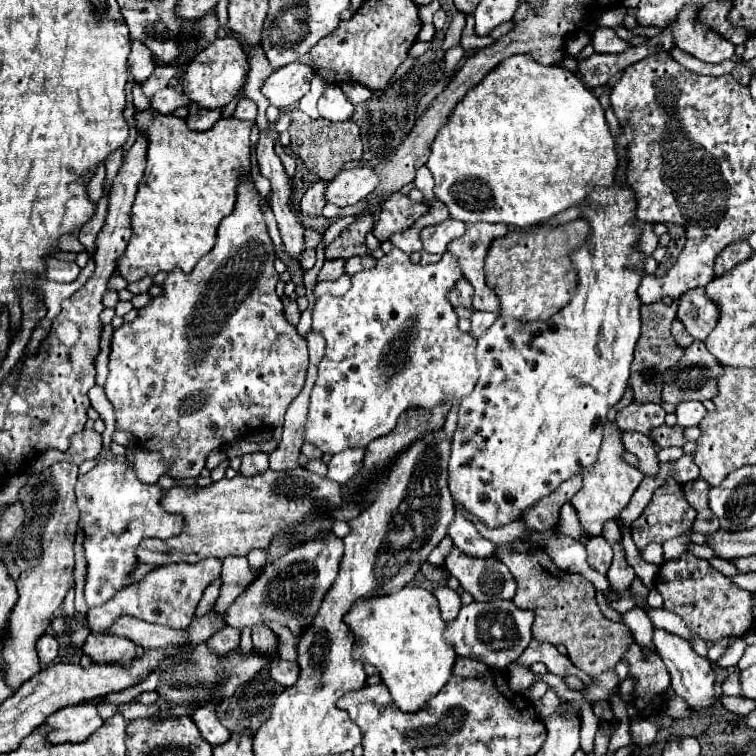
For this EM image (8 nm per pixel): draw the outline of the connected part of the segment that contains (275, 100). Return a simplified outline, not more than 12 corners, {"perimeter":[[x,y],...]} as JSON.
{"perimeter":[[291,63],[267,77],[261,93],[283,109],[309,93],[313,69]]}

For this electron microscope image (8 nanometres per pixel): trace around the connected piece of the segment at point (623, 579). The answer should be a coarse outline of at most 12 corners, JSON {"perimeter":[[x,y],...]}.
{"perimeter":[[613,543],[613,563],[607,579],[623,591],[635,579],[623,543]]}

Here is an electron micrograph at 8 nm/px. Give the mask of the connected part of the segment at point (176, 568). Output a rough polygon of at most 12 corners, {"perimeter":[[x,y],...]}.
{"perimeter":[[219,559],[157,567],[89,609],[91,631],[117,617],[185,629]]}

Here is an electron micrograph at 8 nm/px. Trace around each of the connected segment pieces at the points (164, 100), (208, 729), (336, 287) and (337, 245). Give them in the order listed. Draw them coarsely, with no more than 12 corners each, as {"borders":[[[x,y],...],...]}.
{"borders":[[[173,87],[151,99],[151,109],[171,115],[187,107],[189,99]],[[199,707],[191,717],[205,741],[225,743],[229,731],[215,707]],[[341,275],[335,281],[317,281],[313,295],[341,297],[351,287],[351,279]],[[371,215],[353,221],[327,249],[327,259],[367,255]]]}

